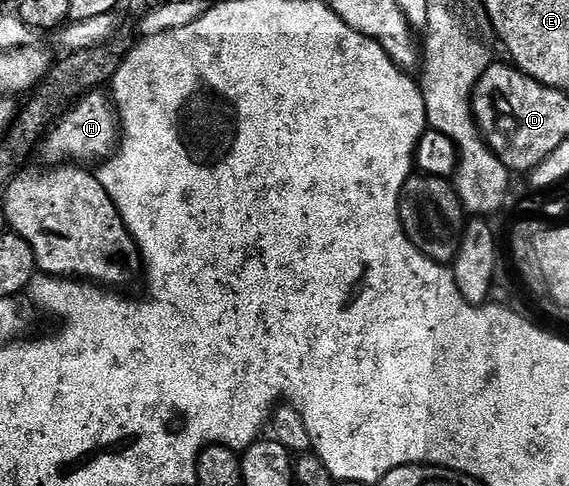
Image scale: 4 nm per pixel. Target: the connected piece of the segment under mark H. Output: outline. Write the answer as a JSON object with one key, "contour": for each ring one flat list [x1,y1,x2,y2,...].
{"contour":[[104,92,85,94,49,129,42,142,44,158,52,162,48,164,100,164,116,153,121,137,120,120,111,97]]}

